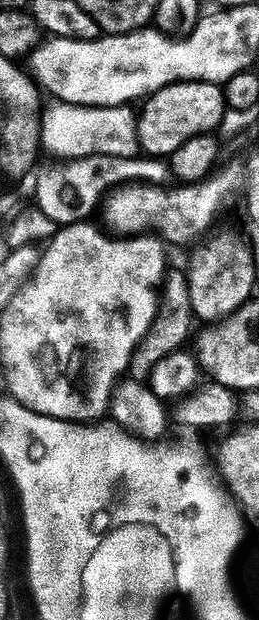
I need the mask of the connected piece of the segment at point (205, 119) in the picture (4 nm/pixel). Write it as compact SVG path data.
M173 82L149 95L141 106L136 114L138 144L150 156L169 156L184 140L217 131L227 108L223 87L216 82Z

